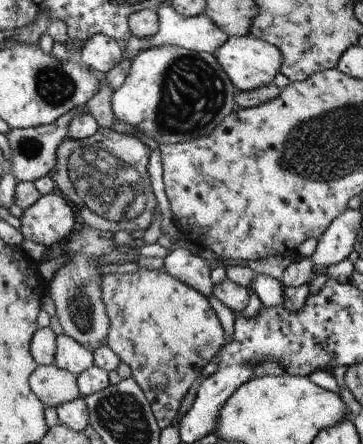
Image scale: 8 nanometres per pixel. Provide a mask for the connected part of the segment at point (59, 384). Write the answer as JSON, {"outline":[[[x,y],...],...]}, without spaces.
{"outline":[[[51,365],[38,366],[28,376],[32,394],[40,400],[44,408],[56,408],[64,402],[78,398],[76,377],[67,370]]]}

